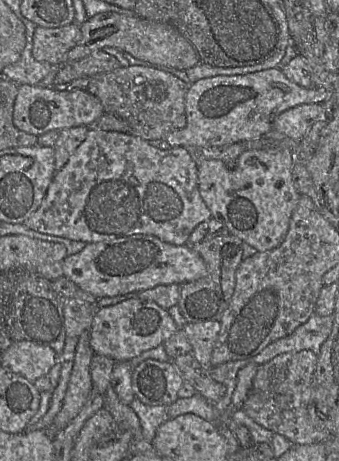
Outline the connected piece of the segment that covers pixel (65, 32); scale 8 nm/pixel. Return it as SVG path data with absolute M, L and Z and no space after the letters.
M73 22L71 24L57 27L46 28L37 26L33 34L32 55L39 62L48 62L54 68L65 63L65 56L81 39L81 24Z

